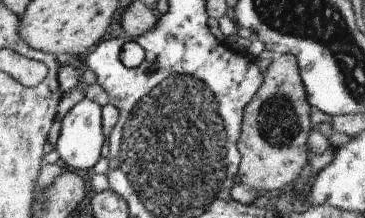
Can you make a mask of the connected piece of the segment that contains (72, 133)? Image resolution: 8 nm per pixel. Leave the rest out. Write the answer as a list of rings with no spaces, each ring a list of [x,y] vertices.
[[[83,98],[61,120],[60,135],[55,145],[59,152],[60,163],[73,169],[92,171],[93,165],[101,158],[101,147],[107,143],[101,124],[102,106],[94,100]]]

